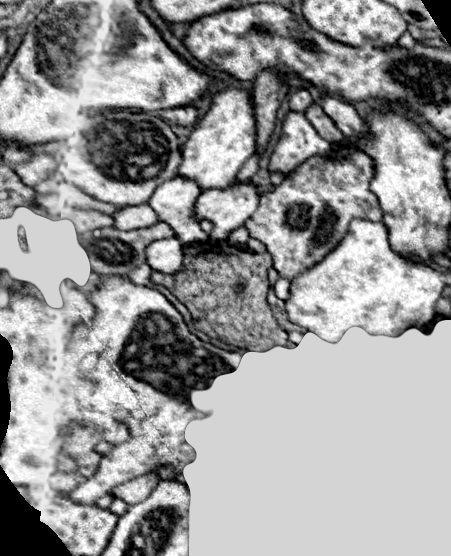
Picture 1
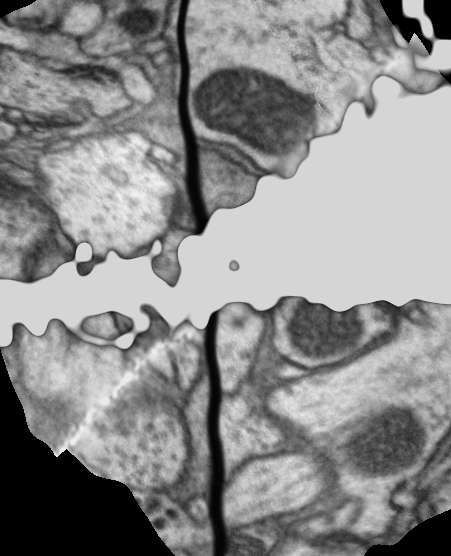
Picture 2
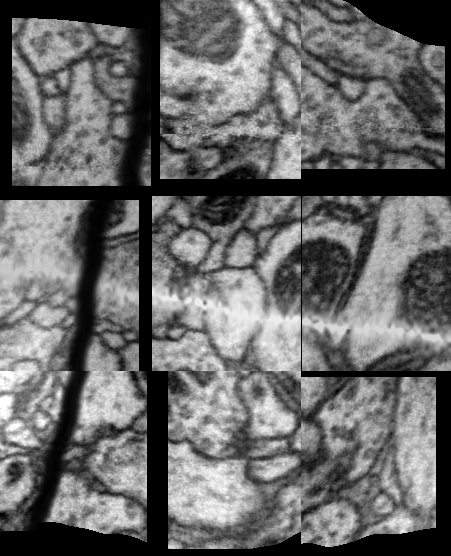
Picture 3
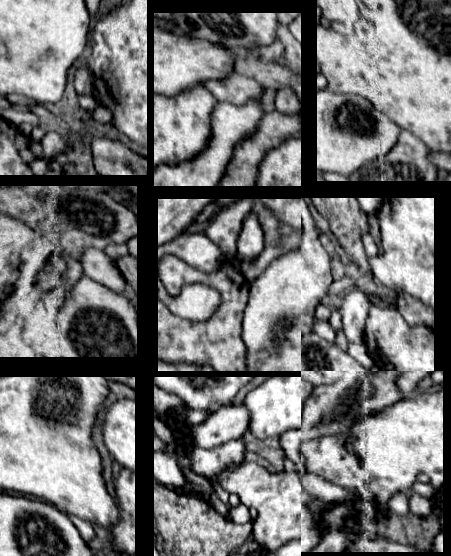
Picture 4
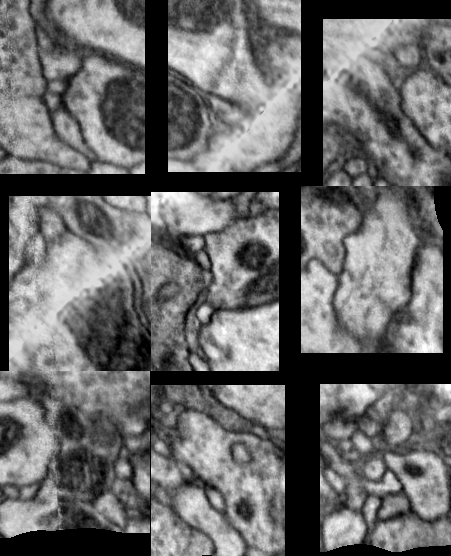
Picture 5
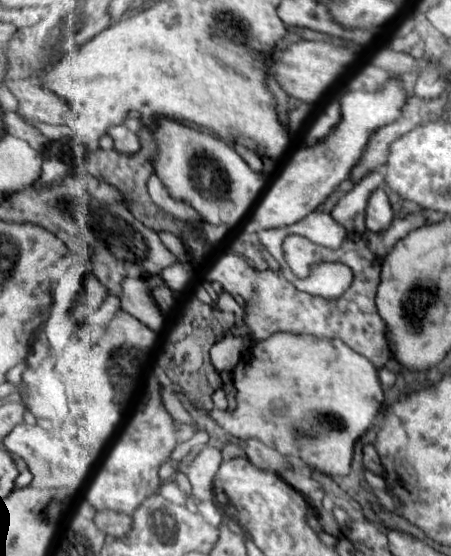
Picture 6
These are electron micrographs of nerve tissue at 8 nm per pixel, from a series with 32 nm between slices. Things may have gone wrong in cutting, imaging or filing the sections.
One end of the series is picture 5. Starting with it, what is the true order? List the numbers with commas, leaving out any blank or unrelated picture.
5, 1, 3, 2, 4, 6

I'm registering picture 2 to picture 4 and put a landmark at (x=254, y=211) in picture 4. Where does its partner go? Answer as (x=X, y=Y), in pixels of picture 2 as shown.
(x=174, y=386)

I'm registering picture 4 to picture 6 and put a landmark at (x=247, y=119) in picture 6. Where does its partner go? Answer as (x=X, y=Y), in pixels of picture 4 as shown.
(x=75, y=485)

